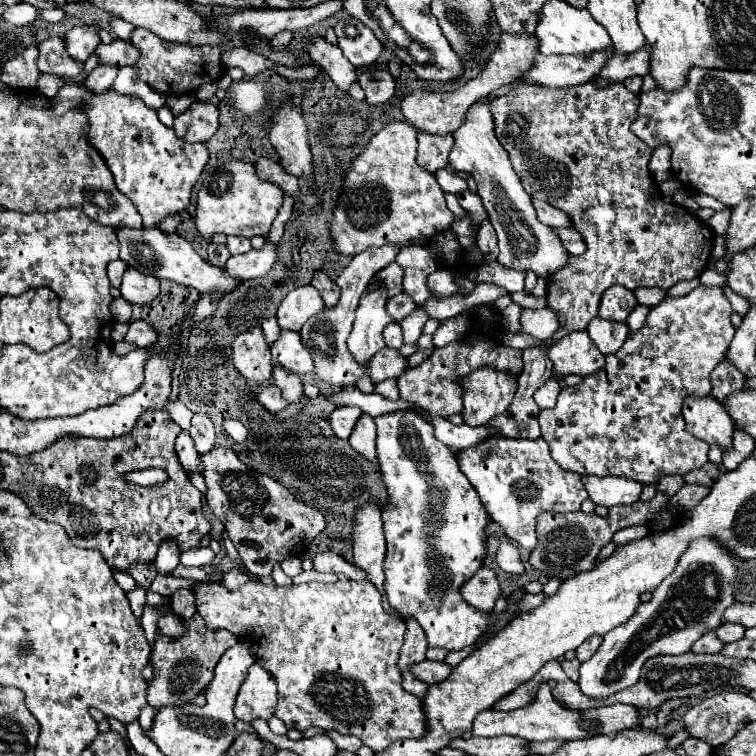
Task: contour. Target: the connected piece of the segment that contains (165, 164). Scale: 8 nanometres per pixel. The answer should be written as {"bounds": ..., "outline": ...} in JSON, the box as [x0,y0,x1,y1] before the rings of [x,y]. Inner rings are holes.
{"bounds":[56,82,208,228],"outline":[[[66,82],[56,94],[58,102],[74,98],[84,102],[80,112],[88,118],[88,142],[104,158],[118,190],[138,208],[144,228],[152,228],[166,216],[174,216],[188,208],[192,188],[208,162],[206,144],[190,144],[178,138],[174,128],[168,128],[158,120],[154,108],[148,108],[142,100],[130,98],[112,88],[102,94],[94,94],[84,84]]]}

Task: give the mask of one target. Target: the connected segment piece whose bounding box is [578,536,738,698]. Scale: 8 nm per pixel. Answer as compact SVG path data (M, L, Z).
M702 536L702 538L692 540L688 544L686 552L680 556L674 572L666 580L662 580L662 584L652 592L652 600L638 604L632 618L626 624L614 628L606 636L602 636L602 644L600 644L598 652L590 660L582 662L580 680L578 680L580 690L590 698L606 698L614 692L620 692L638 682L640 668L648 658L658 656L658 654L684 654L706 632L714 632L722 624L724 610L734 604L732 582L736 580L736 574L738 574L736 564L738 564L738 556L734 552L730 552L730 548L726 548L714 536Z

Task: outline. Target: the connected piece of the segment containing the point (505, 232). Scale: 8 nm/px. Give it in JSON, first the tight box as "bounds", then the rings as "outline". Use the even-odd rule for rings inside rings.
{"bounds":[450,98,568,276],"outline":[[[480,98],[466,110],[464,124],[452,134],[454,148],[450,152],[450,166],[454,170],[464,172],[472,170],[472,176],[478,184],[478,194],[498,234],[498,262],[506,268],[534,270],[538,276],[550,276],[566,264],[568,252],[562,248],[560,238],[552,232],[552,228],[544,226],[536,218],[532,198],[524,192],[520,178],[516,176],[508,160],[508,152],[502,148],[494,134],[494,118],[490,112],[490,104],[490,98]]]}

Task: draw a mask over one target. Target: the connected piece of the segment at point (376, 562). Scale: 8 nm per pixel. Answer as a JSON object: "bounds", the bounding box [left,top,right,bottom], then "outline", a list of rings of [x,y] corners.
{"bounds":[352,504,386,592],"outline":[[[374,504],[362,506],[354,516],[354,560],[352,564],[366,570],[370,582],[382,592],[384,588],[384,558],[386,558],[386,540],[382,534],[380,510]]]}

